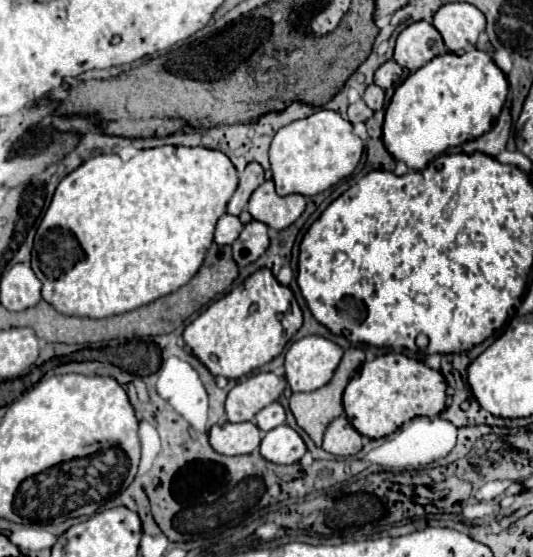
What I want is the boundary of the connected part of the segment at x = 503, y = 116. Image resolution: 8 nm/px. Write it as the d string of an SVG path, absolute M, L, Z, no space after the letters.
M503 108L503 112L499 114L499 120L493 124L493 128L483 134L481 138L477 140L471 140L471 142L465 142L463 144L463 152L465 154L473 154L473 152L483 152L483 154L489 154L489 156L497 156L505 150L505 144L507 144L507 138L509 138L509 130L511 130L511 116L509 116L509 108Z

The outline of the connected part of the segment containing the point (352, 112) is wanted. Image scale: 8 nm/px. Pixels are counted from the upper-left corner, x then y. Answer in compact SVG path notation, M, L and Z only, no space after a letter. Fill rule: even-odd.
M359 100L359 102L355 102L355 104L349 106L347 116L349 116L349 122L351 122L351 124L357 124L357 122L369 120L369 118L373 116L373 110L371 110L363 100Z

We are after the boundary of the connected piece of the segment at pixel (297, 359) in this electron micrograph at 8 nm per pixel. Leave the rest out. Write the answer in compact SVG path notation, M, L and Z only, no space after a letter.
M305 336L293 342L285 354L285 378L293 392L313 392L325 386L343 350L321 336Z

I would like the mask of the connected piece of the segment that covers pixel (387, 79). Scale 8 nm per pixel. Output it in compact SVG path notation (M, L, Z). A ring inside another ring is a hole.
M389 60L385 62L377 72L375 72L375 84L381 86L383 90L391 88L395 84L395 80L399 80L399 76L403 74L401 66L395 62L395 60Z

